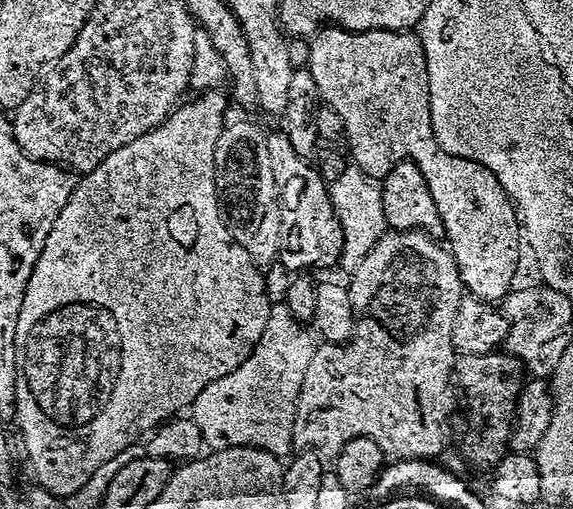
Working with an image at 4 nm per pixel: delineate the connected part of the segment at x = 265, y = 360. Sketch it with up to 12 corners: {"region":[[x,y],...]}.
{"region":[[271,305],[254,351],[192,417],[211,451],[291,453],[316,349]]}

